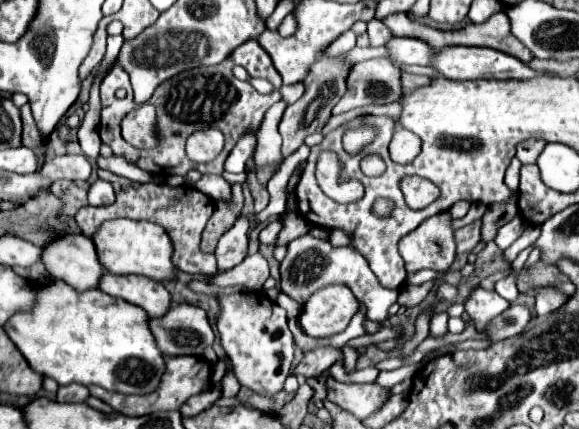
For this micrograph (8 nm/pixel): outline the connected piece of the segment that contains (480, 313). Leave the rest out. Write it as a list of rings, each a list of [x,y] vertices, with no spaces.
[[[476,288],[464,304],[464,308],[466,308],[468,316],[472,318],[472,322],[476,324],[478,332],[484,332],[488,322],[494,320],[496,316],[500,316],[509,306],[509,302],[495,291],[482,290],[482,288]]]

